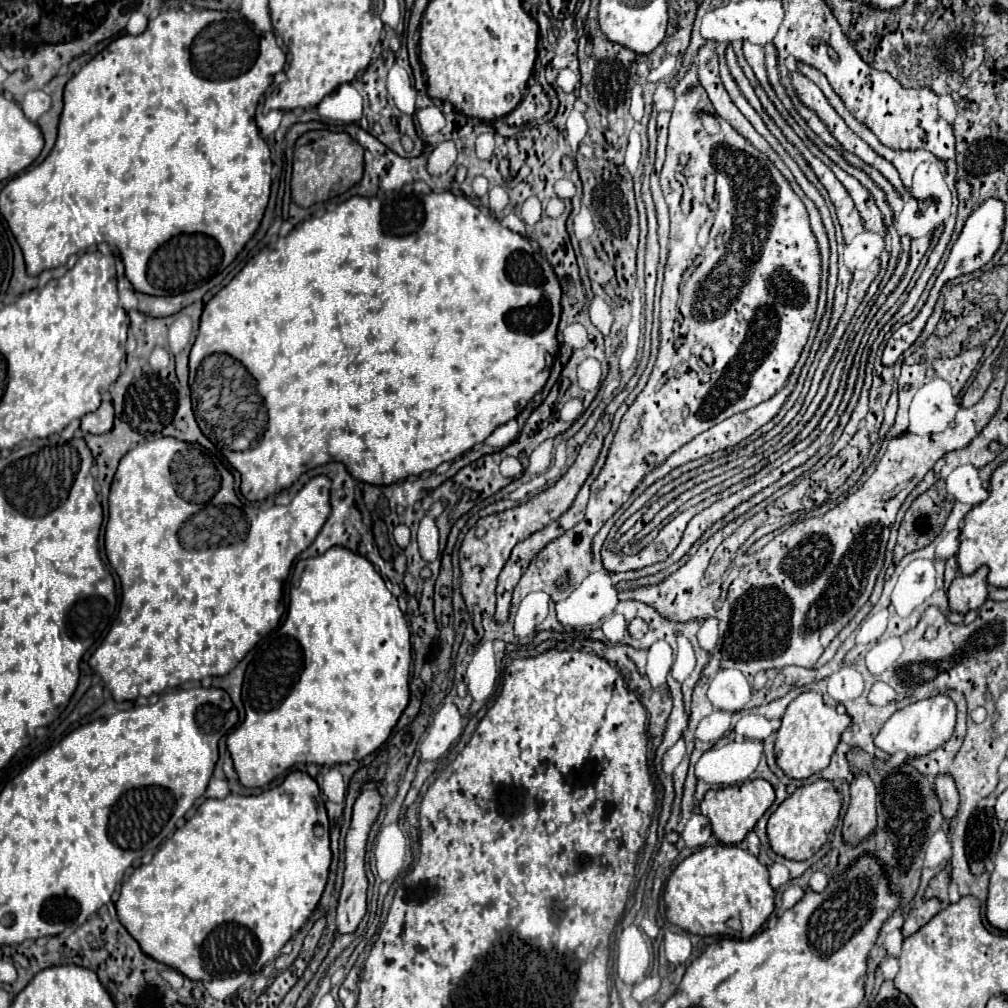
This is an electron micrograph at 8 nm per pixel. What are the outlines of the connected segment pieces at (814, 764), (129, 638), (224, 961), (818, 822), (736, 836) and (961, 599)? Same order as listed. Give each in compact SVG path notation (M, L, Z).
M804 692L796 700L792 700L782 716L782 726L776 732L776 764L788 778L806 780L812 774L822 772L840 742L842 732L850 726L850 716L846 712L838 712L824 704L822 694Z
M162 438L148 444L138 444L134 450L130 450L118 466L118 472L114 476L112 488L110 488L110 510L108 510L108 524L106 524L106 556L116 574L122 582L122 602L118 612L118 624L110 628L108 636L100 644L100 648L92 654L90 666L92 670L104 680L104 684L110 688L116 702L136 700L138 696L152 696L162 694L166 688L178 688L184 682L196 682L206 676L226 676L268 632L274 631L280 625L283 607L279 607L280 598L283 595L283 584L289 577L290 568L294 558L304 552L314 538L318 536L320 528L330 516L330 478L328 476L316 476L312 478L290 502L290 506L274 506L270 510L260 510L254 506L244 506L240 498L234 492L234 476L224 464L216 464L212 458L208 460L206 454L202 454L200 448L194 448L192 444L178 442L176 438Z
M296 770L296 772L290 772L280 786L270 788L258 796L238 796L238 794L230 793L224 800L212 800L212 798L204 800L198 806L196 814L182 828L178 828L174 832L174 836L170 840L166 840L166 844L154 854L152 862L136 868L134 874L122 884L120 898L116 902L118 920L130 932L130 936L140 944L140 948L146 956L178 970L180 974L184 974L190 980L208 982L208 980L216 980L216 978L236 978L238 974L254 974L254 970L260 970L266 962L270 962L278 956L282 946L292 938L294 932L298 932L302 928L302 924L314 912L314 908L318 906L322 892L326 888L330 860L332 860L330 822L328 822L328 814L324 808L320 788L308 772Z
M816 780L808 786L798 788L772 812L767 822L766 832L772 850L788 860L796 862L810 860L826 844L828 834L834 830L838 822L840 808L842 808L842 798L828 780Z
M758 778L746 784L736 786L724 786L718 790L708 790L704 800L700 802L700 810L706 810L706 816L710 818L714 836L724 844L740 844L746 834L756 826L756 822L762 818L762 814L774 804L774 788L770 782Z
M982 566L972 576L956 576L950 590L950 610L966 614L968 610L978 610L988 600L988 568Z

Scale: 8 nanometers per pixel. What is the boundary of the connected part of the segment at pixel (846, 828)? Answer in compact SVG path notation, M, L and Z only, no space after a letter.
M854 774L854 782L850 784L850 806L844 816L844 826L842 826L842 836L846 844L852 844L850 840L866 840L868 836L874 834L876 830L876 788L870 780L868 774Z

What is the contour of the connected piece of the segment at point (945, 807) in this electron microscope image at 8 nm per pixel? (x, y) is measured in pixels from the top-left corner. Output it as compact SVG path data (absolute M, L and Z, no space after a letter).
M938 776L936 778L936 792L942 806L942 816L946 824L952 822L956 810L958 810L958 790L954 786L954 780L950 776Z

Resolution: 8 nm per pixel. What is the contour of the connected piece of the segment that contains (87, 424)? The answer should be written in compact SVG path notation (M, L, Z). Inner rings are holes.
M102 402L102 406L96 412L90 412L82 418L80 428L90 434L106 434L112 430L114 424L114 408L112 402Z

